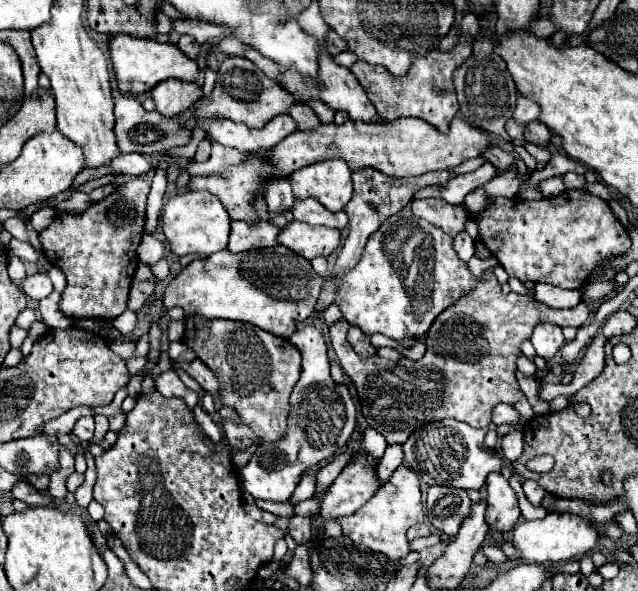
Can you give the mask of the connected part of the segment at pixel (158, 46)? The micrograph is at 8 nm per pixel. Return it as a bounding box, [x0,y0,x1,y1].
[108,35,198,95]

